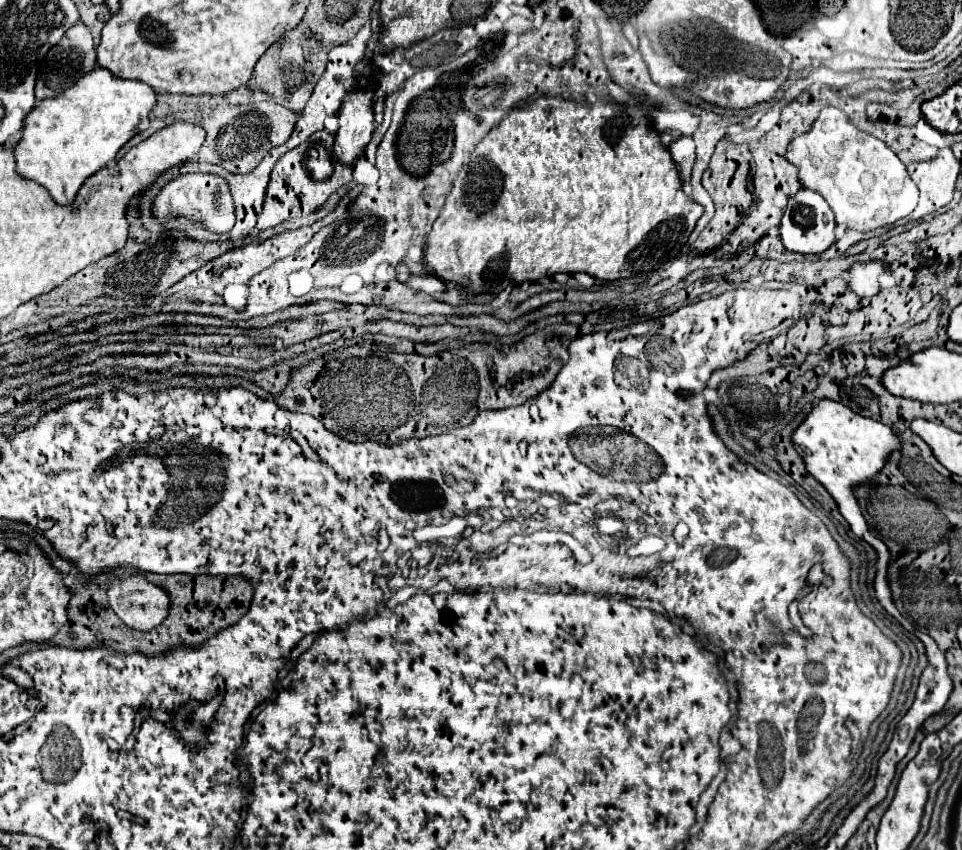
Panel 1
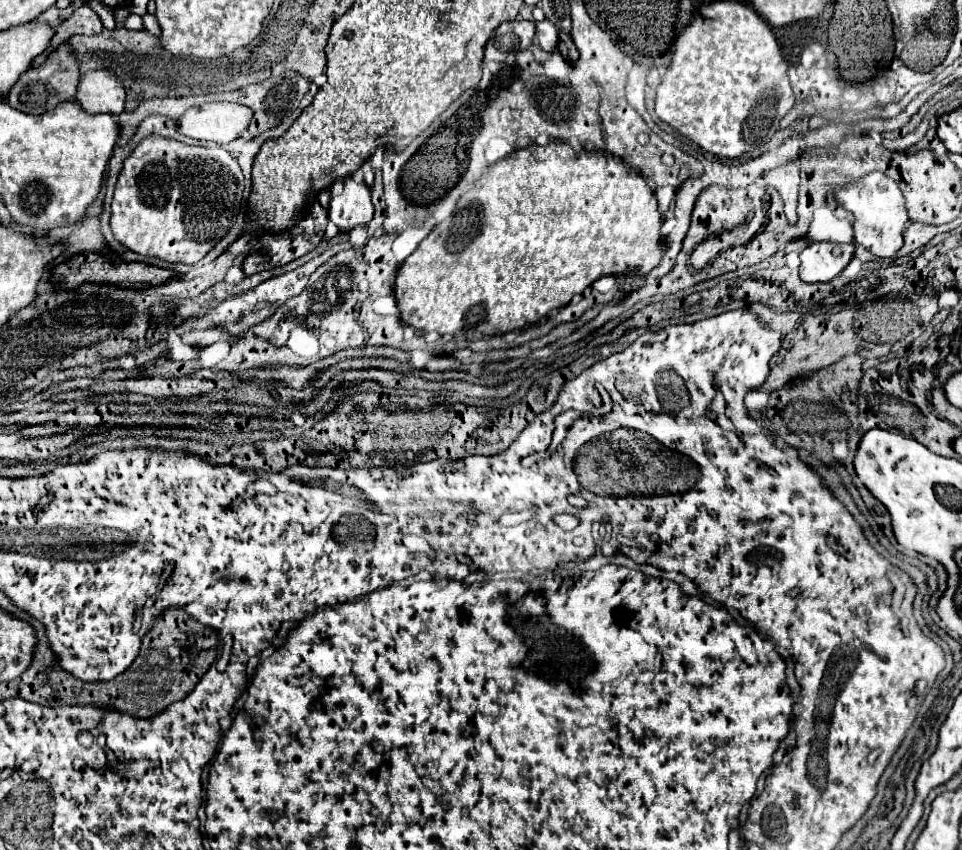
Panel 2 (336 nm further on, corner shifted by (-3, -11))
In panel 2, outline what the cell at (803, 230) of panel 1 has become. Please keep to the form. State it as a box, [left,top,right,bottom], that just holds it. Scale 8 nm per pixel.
[799,241,855,283]

